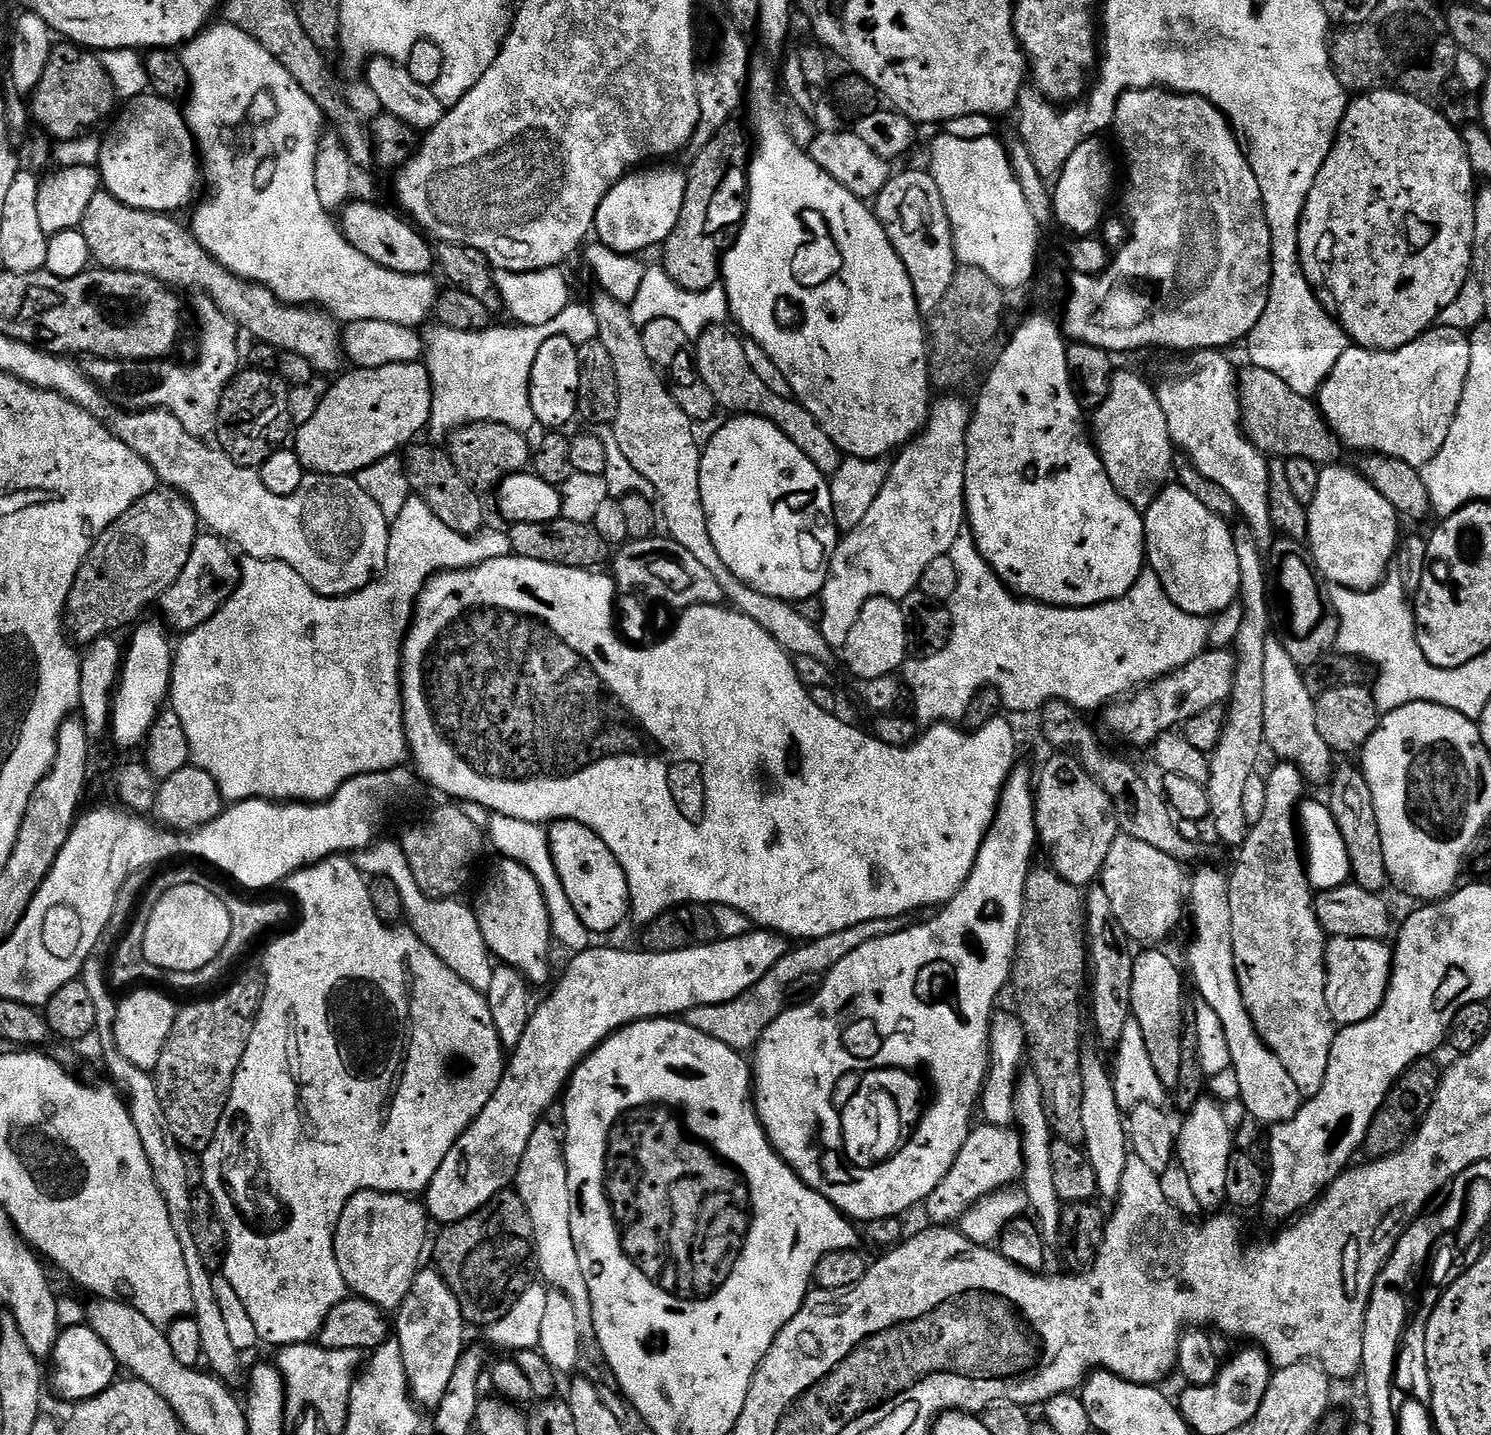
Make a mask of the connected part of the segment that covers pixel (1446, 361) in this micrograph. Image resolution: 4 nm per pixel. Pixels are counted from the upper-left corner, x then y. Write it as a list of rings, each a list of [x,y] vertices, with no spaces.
[[[1433,326],[1414,342],[1393,352],[1377,352],[1370,348],[1349,346],[1338,358],[1338,366],[1330,370],[1318,393],[1318,407],[1341,445],[1348,448],[1368,448],[1369,453],[1398,458],[1410,466],[1423,469],[1442,450],[1446,434],[1454,422],[1462,390],[1470,374],[1470,342],[1458,329]]]

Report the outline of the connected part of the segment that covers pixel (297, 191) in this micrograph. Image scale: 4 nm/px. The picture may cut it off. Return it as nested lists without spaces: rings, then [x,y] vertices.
[[[209,26],[203,29],[199,36],[187,41],[182,48],[190,85],[190,91],[186,96],[186,101],[188,100],[186,119],[188,129],[196,139],[202,165],[202,184],[203,187],[208,187],[208,193],[204,197],[202,197],[203,195],[199,197],[199,200],[201,199],[200,205],[198,205],[199,200],[195,205],[195,208],[197,207],[196,213],[192,216],[192,224],[190,223],[190,231],[196,241],[226,270],[233,272],[242,280],[248,281],[249,284],[261,284],[264,288],[269,288],[284,304],[315,306],[327,312],[337,321],[349,324],[359,320],[377,320],[378,322],[394,322],[409,326],[423,325],[425,323],[423,320],[432,316],[432,307],[436,305],[438,287],[436,288],[435,282],[432,281],[433,277],[431,275],[398,274],[394,270],[386,270],[382,266],[370,262],[370,258],[366,258],[366,254],[358,254],[358,250],[354,250],[354,246],[350,246],[350,242],[334,223],[333,217],[318,202],[317,191],[314,188],[315,156],[319,149],[322,133],[325,131],[323,128],[326,128],[326,117],[320,111],[320,107],[309,98],[306,90],[302,90],[298,86],[298,82],[294,78],[290,78],[286,66],[282,66],[269,52],[262,50],[262,46],[258,46],[258,42],[254,42],[254,38],[250,38],[250,34],[231,26],[219,27]]]

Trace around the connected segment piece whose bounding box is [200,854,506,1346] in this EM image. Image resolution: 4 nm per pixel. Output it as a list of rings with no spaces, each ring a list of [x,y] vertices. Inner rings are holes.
[[[347,855],[329,856],[326,860],[319,860],[317,864],[309,864],[306,868],[300,868],[293,876],[288,877],[286,888],[292,891],[296,904],[300,907],[301,924],[293,930],[289,936],[276,940],[268,948],[264,956],[264,972],[268,975],[262,984],[262,995],[260,997],[260,1011],[257,1012],[255,1020],[252,1021],[252,1033],[248,1039],[246,1050],[242,1054],[242,1062],[236,1071],[236,1077],[232,1083],[235,1087],[228,1103],[234,1106],[234,1110],[240,1112],[248,1125],[240,1126],[236,1132],[240,1132],[241,1146],[245,1150],[243,1159],[252,1160],[256,1176],[240,1176],[241,1156],[238,1154],[226,1154],[222,1158],[222,1152],[226,1152],[228,1140],[222,1140],[222,1126],[218,1130],[218,1136],[210,1142],[206,1151],[201,1153],[203,1187],[211,1194],[211,1200],[216,1199],[216,1192],[224,1192],[224,1204],[232,1204],[236,1219],[240,1220],[241,1227],[254,1229],[257,1232],[269,1230],[269,1232],[284,1232],[284,1237],[278,1238],[275,1234],[258,1234],[254,1240],[244,1240],[230,1250],[230,1279],[234,1290],[240,1292],[242,1306],[250,1314],[254,1321],[254,1330],[258,1330],[261,1341],[266,1345],[276,1344],[283,1346],[287,1344],[307,1344],[313,1338],[319,1337],[320,1328],[324,1325],[326,1314],[338,1306],[338,1302],[346,1299],[344,1279],[338,1270],[336,1255],[334,1254],[334,1234],[338,1226],[338,1218],[346,1206],[350,1197],[364,1194],[371,1190],[376,1194],[420,1194],[427,1189],[428,1183],[434,1178],[438,1166],[442,1166],[442,1158],[450,1154],[454,1142],[458,1142],[460,1135],[470,1127],[474,1118],[482,1114],[486,1102],[494,1094],[498,1082],[504,1073],[506,1054],[502,1049],[497,1031],[494,1030],[493,1019],[490,1018],[490,1006],[485,993],[474,990],[446,962],[422,942],[416,933],[408,926],[389,926],[383,924],[374,914],[370,906],[370,890],[368,880],[364,873],[359,872]],[[264,1160],[272,1162],[276,1170],[264,1168]],[[265,1184],[270,1192],[259,1192],[254,1187],[262,1187]]]

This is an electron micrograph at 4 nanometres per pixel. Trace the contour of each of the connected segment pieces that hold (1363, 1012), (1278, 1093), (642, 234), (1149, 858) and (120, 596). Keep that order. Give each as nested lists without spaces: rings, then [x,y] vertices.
[[[1333,936],[1327,941],[1324,950],[1326,1006],[1336,1025],[1366,1022],[1384,1005],[1392,977],[1392,953],[1393,949],[1382,940]]]
[[[1212,868],[1202,869],[1188,886],[1188,912],[1192,914],[1194,924],[1194,938],[1188,948],[1188,962],[1192,968],[1192,978],[1198,990],[1199,999],[1206,1001],[1208,1006],[1219,1016],[1228,1048],[1230,1050],[1232,1062],[1232,1075],[1236,1080],[1238,1088],[1237,1097],[1245,1108],[1245,1113],[1260,1122],[1266,1123],[1266,1126],[1273,1124],[1284,1124],[1303,1104],[1304,1097],[1294,1083],[1294,1078],[1287,1073],[1282,1062],[1279,1062],[1277,1056],[1264,1044],[1264,1040],[1257,1034],[1253,1020],[1250,1018],[1249,1011],[1246,1010],[1245,999],[1242,998],[1241,986],[1237,978],[1236,963],[1233,954],[1233,923],[1230,922],[1230,906],[1228,880]]]
[[[656,167],[629,171],[608,190],[596,211],[594,236],[599,243],[614,252],[642,254],[667,240],[680,217],[688,177],[681,169]]]
[[[1119,833],[1111,844],[1110,852],[1107,855],[1101,872],[1100,886],[1106,890],[1106,896],[1110,900],[1111,909],[1114,911],[1114,918],[1127,934],[1128,938],[1135,943],[1158,942],[1170,935],[1177,926],[1183,912],[1186,898],[1186,876],[1184,880],[1183,865],[1162,850],[1147,845],[1129,835]]]
[[[158,486],[136,500],[126,514],[118,517],[96,540],[75,576],[65,608],[65,631],[75,642],[91,642],[102,635],[115,633],[132,623],[151,603],[159,601],[182,572],[193,542],[200,532],[199,517],[180,492]]]

